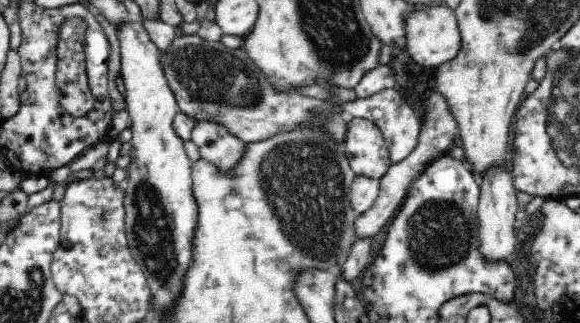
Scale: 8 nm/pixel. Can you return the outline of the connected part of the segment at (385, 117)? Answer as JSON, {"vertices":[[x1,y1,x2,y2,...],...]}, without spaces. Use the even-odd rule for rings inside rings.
{"vertices":[[395,88,380,91,373,97,349,100,341,108,343,108,348,117,367,119,381,129,392,164,401,162,417,146,418,136,422,129,422,121,415,115,415,111,413,111,409,103,403,100,403,96,399,96,399,92]]}

